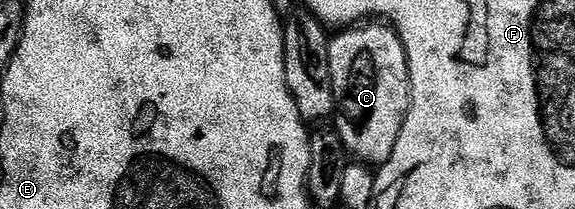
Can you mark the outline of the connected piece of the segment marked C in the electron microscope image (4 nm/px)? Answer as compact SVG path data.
M382 21L351 25L331 38L328 65L336 104L332 127L346 146L347 156L367 165L386 163L410 108L410 66L400 37Z

